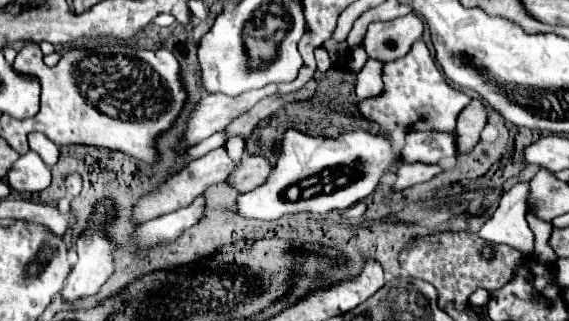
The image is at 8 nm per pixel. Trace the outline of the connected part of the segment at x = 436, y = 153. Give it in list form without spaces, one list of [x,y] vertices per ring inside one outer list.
[[[411,132],[405,136],[405,146],[399,158],[403,164],[427,162],[427,164],[441,164],[443,168],[453,168],[457,158],[455,134]]]

